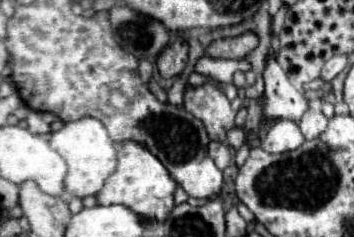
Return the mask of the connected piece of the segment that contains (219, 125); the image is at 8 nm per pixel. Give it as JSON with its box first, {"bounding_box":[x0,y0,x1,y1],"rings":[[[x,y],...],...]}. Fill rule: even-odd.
{"bounding_box":[184,79,236,141],"rings":[[[208,79],[200,87],[186,89],[184,109],[204,123],[212,141],[226,141],[226,133],[234,125],[236,111],[222,93],[220,81]]]}

